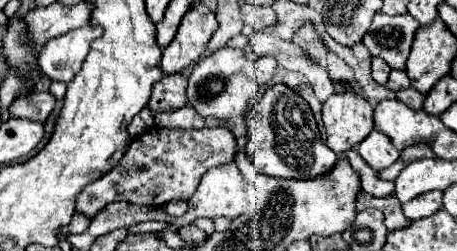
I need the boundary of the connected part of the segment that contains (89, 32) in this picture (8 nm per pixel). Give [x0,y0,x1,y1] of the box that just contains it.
[40,25,102,83]

